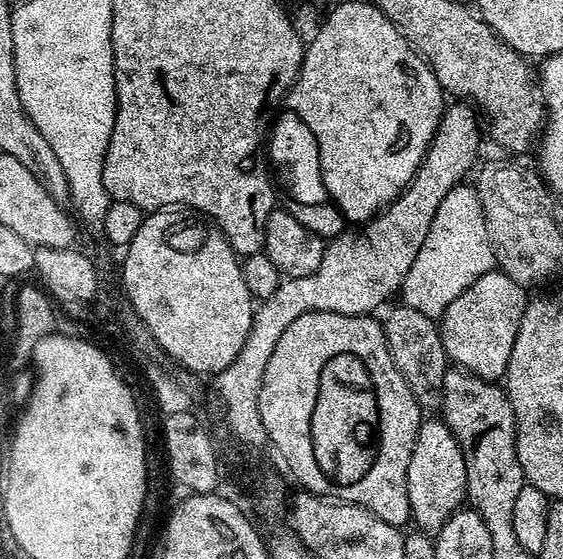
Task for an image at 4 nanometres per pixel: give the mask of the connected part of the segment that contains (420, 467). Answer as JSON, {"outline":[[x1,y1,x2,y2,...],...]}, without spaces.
{"outline":[[427,418,418,426,416,441,412,445,412,457,406,474,408,505,413,526,422,531,437,533,466,499,466,470,462,450,450,427,441,418]]}

